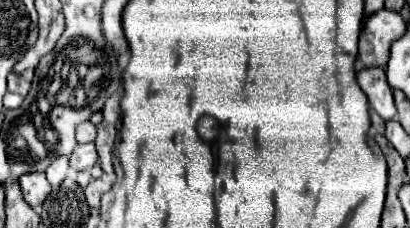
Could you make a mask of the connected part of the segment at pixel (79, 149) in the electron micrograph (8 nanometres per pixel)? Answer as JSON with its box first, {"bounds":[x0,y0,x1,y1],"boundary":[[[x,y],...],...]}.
{"bounds":[71,143,97,171],"boundary":[[[95,143],[77,145],[75,151],[71,153],[71,169],[73,169],[73,171],[91,169],[95,163],[97,163],[97,149],[95,149]]]}

